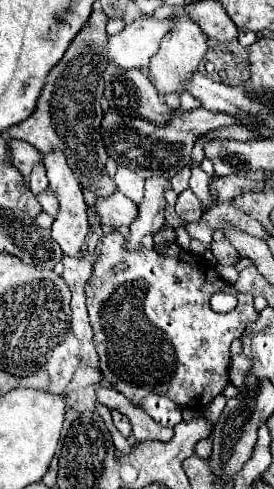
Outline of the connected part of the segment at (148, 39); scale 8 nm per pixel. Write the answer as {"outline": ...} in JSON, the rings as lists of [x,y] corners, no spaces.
{"outline":[[[140,17],[132,21],[120,33],[108,37],[108,63],[126,71],[144,69],[158,53],[166,29],[170,29],[170,19],[156,21],[154,17]]]}

